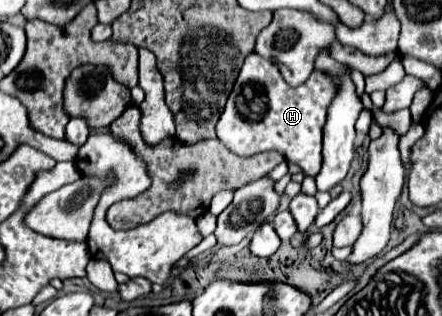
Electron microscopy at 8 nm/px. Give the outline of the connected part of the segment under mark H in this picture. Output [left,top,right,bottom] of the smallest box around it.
[217,54,335,176]

